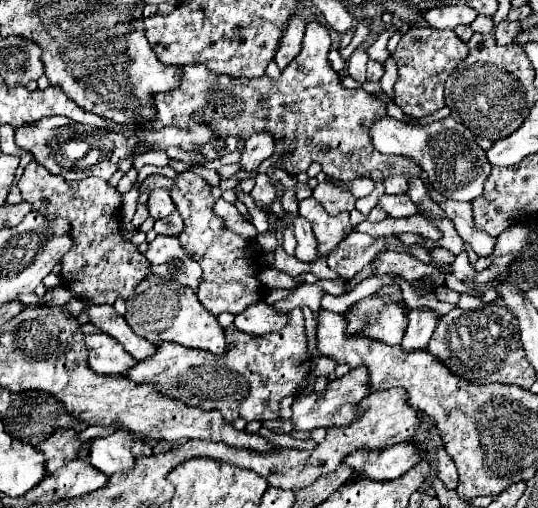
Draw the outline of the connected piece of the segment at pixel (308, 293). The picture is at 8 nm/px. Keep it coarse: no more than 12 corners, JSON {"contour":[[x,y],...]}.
{"contour":[[318,283],[300,285],[286,299],[274,303],[282,313],[308,305],[320,311],[326,295]]}

